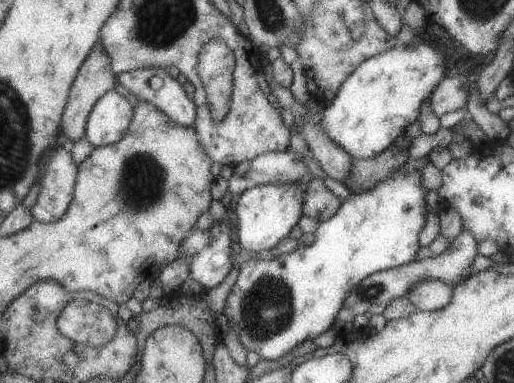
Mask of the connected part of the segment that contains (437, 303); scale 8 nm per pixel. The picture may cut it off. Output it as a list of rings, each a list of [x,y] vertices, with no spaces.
[[[424,280],[418,283],[406,296],[419,310],[432,312],[443,309],[451,303],[453,286],[441,280]]]

